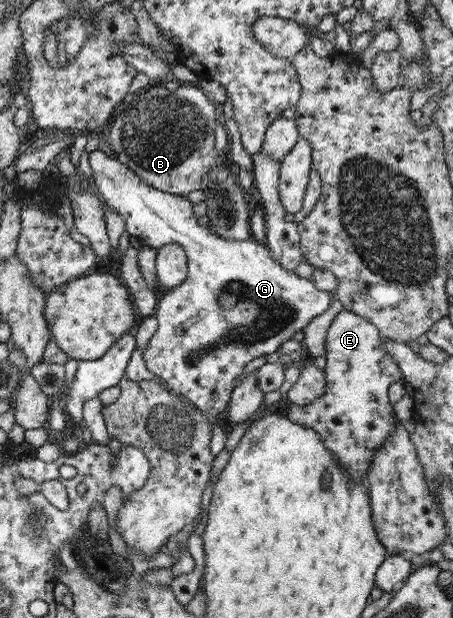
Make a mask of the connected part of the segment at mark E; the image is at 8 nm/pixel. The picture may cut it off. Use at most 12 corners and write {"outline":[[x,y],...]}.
{"outline":[[336,315],[324,395],[287,416],[364,482],[397,418],[401,371],[376,327]]}

